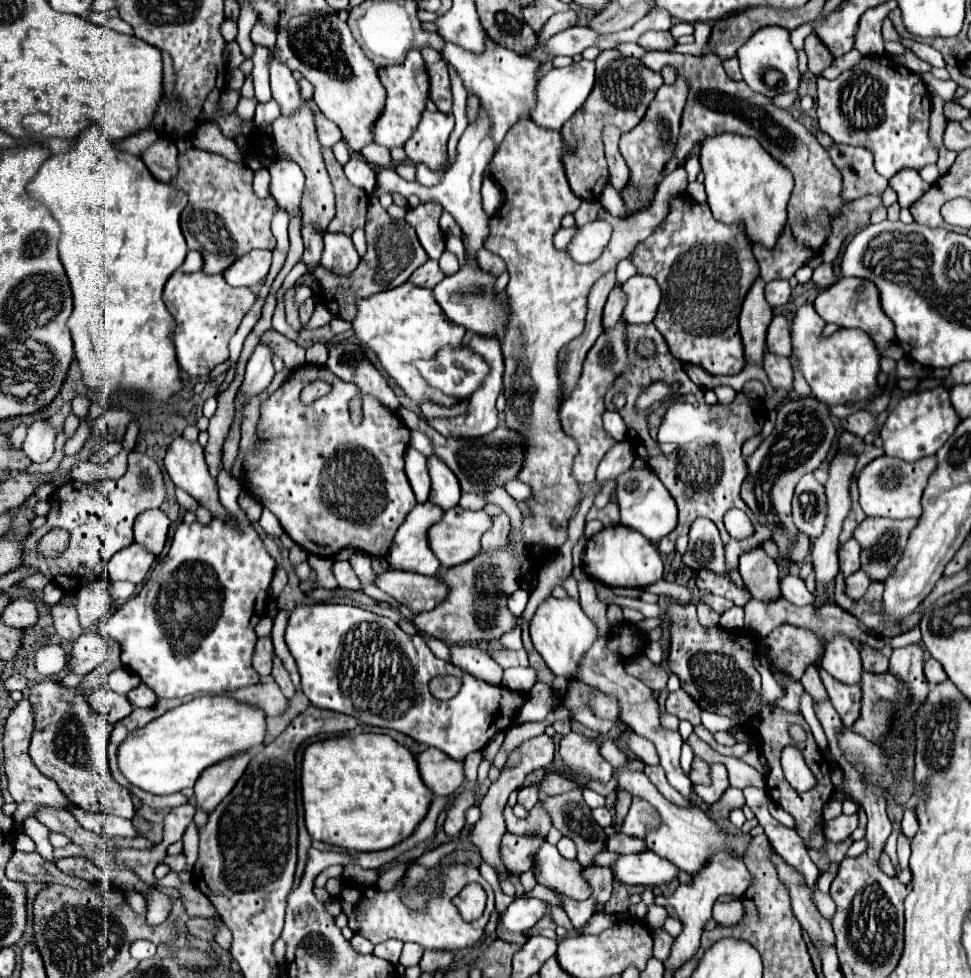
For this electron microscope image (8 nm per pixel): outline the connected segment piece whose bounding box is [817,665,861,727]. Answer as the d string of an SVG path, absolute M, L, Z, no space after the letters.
M817 665L817 671L821 675L821 681L827 689L827 695L833 703L833 707L837 709L837 713L841 715L841 721L845 727L851 727L861 711L861 687L859 685L845 685L843 681L837 681L835 677L831 677L829 673L825 673L825 669L821 669L821 665Z

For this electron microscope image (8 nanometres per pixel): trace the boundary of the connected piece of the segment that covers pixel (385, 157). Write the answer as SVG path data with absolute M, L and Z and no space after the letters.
M377 143L365 145L365 149L361 149L361 155L363 155L369 163L373 163L373 165L377 165L377 167L389 167L389 165L393 165L393 163L391 163L391 155L389 155L389 149L385 149L385 147L377 145Z

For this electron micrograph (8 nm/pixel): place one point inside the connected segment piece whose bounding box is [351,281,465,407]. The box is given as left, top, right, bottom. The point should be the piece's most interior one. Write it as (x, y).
(399, 325)

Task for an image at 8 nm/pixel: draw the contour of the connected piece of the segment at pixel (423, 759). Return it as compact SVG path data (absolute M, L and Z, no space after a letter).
M429 747L419 753L417 765L423 783L433 795L453 795L465 779L463 763L453 761L449 755L435 747Z

